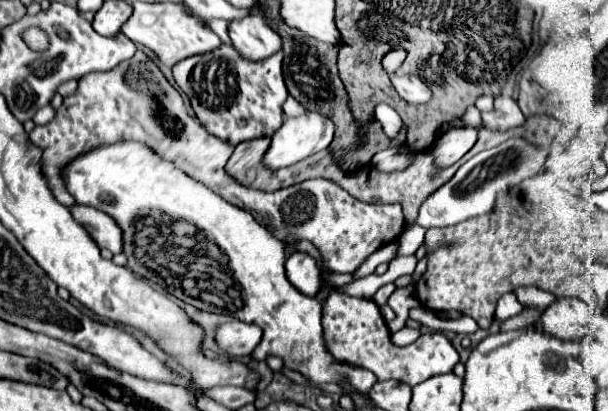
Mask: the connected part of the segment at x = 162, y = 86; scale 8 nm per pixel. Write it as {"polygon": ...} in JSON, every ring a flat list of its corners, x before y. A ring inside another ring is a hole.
{"polygon":[[141,49,111,71,83,75,77,91,65,97,63,105,57,109,55,119,35,127,29,139,43,149,43,173,55,199,67,207,73,207,75,199,65,187,65,175,62,174,65,163,91,151,91,147,133,139,149,145,155,153,159,151,163,159,175,163,189,177,203,183,231,205,251,211,277,239,287,241,289,237,295,237,311,241,321,253,323,267,331,273,355,273,371,253,393,243,405,227,399,203,363,203,327,179,309,179,275,193,255,191,237,183,223,169,233,153,233,145,217,139,197,121,189,101,165,79,161,69]]}

